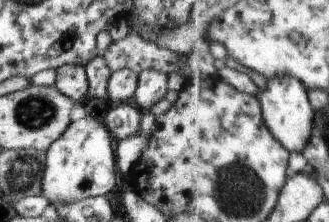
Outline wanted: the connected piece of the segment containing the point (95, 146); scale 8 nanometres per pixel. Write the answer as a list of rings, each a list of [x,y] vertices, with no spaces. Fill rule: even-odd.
[[[87,114],[69,124],[61,137],[58,137],[46,151],[45,169],[39,177],[41,197],[51,205],[71,203],[79,199],[105,196],[112,191],[115,180],[115,139],[98,114]]]

